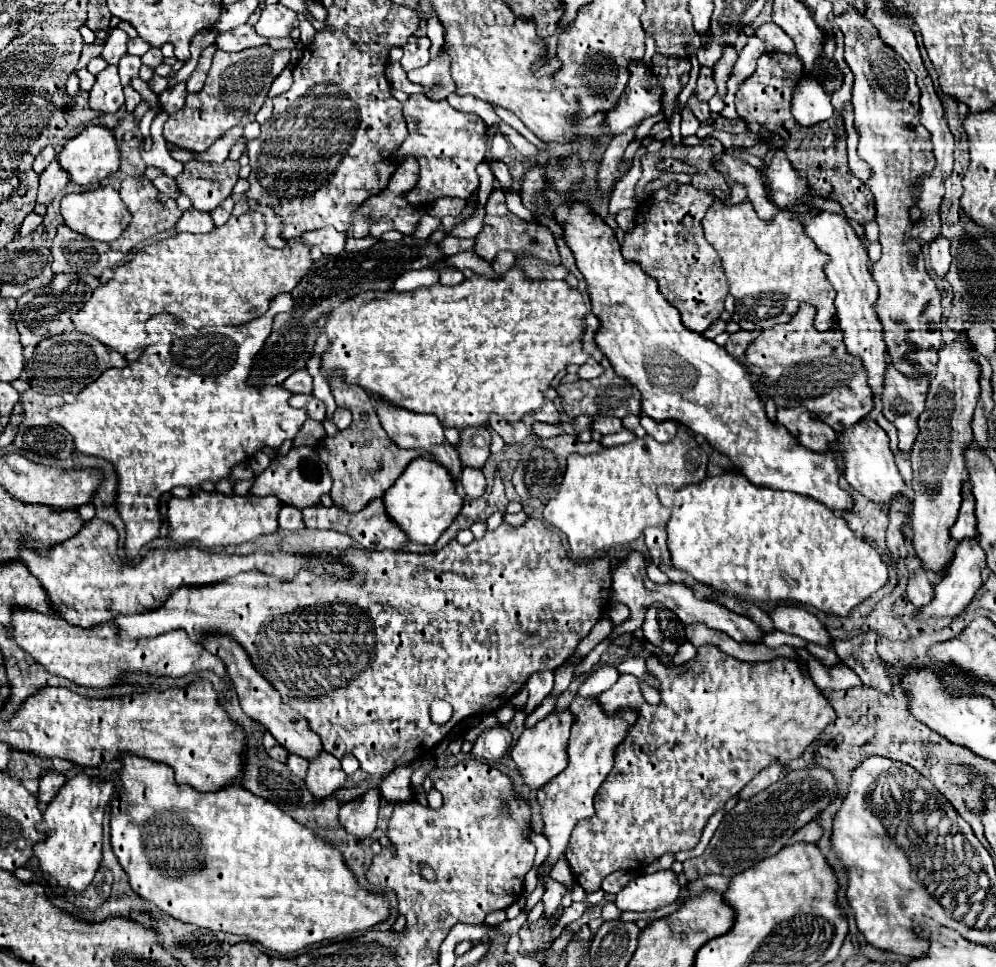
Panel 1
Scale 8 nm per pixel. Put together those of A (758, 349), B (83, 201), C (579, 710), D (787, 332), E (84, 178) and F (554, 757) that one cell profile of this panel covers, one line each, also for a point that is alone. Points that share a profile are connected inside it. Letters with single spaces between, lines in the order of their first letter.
A D
B
C
E
F

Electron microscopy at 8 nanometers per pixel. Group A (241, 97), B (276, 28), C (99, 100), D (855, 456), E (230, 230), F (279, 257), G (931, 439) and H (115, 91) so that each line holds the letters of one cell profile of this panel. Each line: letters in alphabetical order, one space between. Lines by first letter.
A
B
C H
D
E F
G

